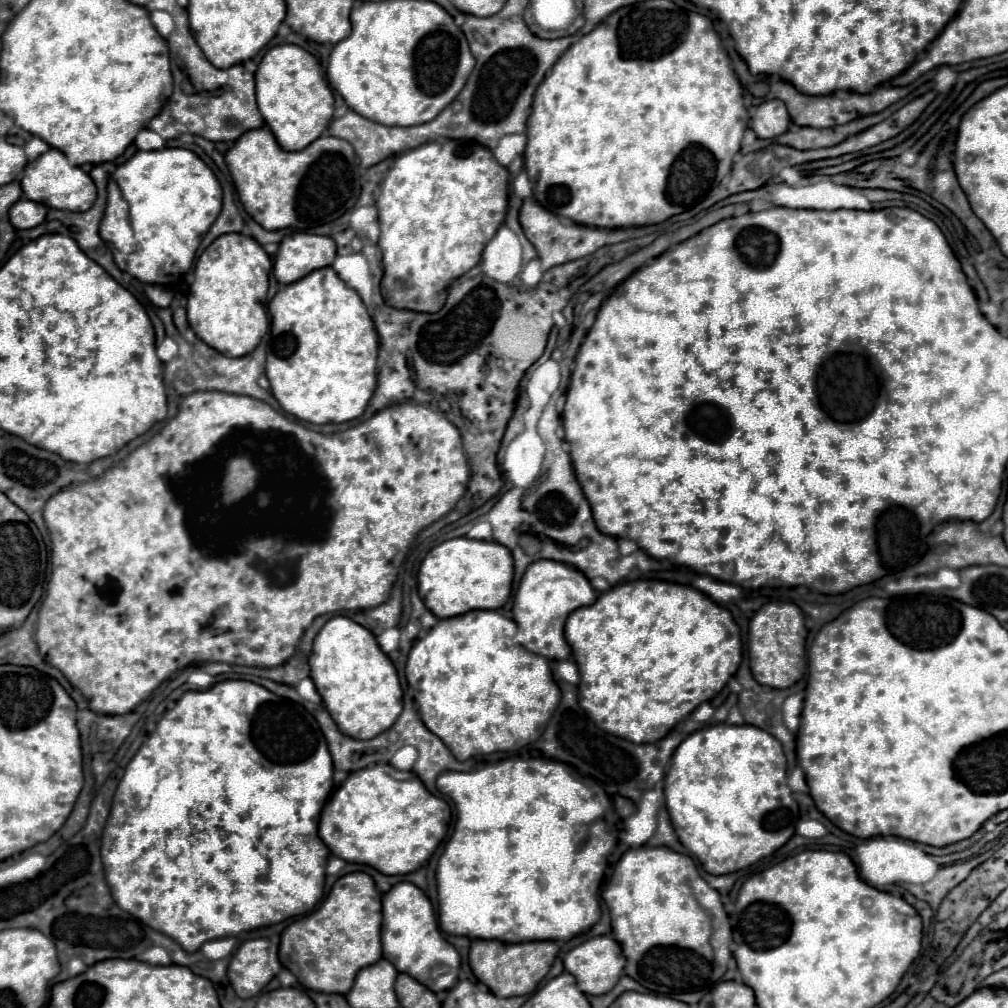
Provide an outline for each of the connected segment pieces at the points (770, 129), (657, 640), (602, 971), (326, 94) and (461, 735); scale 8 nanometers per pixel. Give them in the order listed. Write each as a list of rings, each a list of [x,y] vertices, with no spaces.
[[[782,100],[762,102],[756,108],[750,124],[750,128],[756,132],[758,138],[776,138],[778,134],[784,134],[788,126],[790,126],[790,116]]]
[[[634,580],[634,582],[616,584],[610,590],[602,592],[592,606],[578,608],[578,610],[574,610],[574,614],[570,614],[570,618],[566,620],[566,640],[572,646],[572,656],[574,656],[574,662],[578,664],[578,670],[580,670],[580,684],[578,684],[580,706],[586,710],[586,714],[592,718],[592,722],[600,730],[610,732],[610,734],[620,736],[620,738],[626,738],[626,740],[632,740],[636,744],[656,742],[656,740],[664,738],[698,704],[708,702],[710,698],[714,698],[724,688],[728,678],[738,670],[740,660],[742,660],[740,630],[738,630],[732,614],[726,608],[718,606],[714,600],[710,600],[704,592],[700,592],[696,588],[682,586],[682,584],[672,584],[672,582],[664,582],[664,580]]]
[[[594,936],[590,940],[582,942],[580,946],[572,948],[564,956],[566,972],[574,974],[576,982],[578,982],[578,988],[584,994],[596,994],[596,996],[598,994],[606,994],[606,992],[610,992],[616,986],[616,982],[622,976],[624,964],[626,964],[626,958],[622,954],[622,948],[620,948],[620,944],[612,936]]]
[[[280,44],[280,46],[270,48],[264,54],[264,58],[256,70],[256,102],[258,102],[258,110],[264,116],[268,128],[278,138],[278,144],[284,150],[306,148],[310,142],[314,142],[314,138],[318,138],[326,132],[326,128],[332,120],[332,114],[334,114],[334,96],[332,96],[332,90],[328,88],[328,82],[324,80],[324,76],[320,72],[318,60],[296,44]]]
[[[472,610],[454,618],[444,618],[438,620],[438,624],[434,628],[430,628],[426,632],[424,638],[418,638],[408,654],[408,662],[406,662],[406,680],[408,686],[414,690],[414,702],[418,706],[420,718],[426,724],[426,728],[434,734],[438,734],[438,738],[442,738],[442,742],[448,746],[448,750],[458,758],[458,760],[468,760],[472,756],[478,754],[492,754],[492,752],[512,752],[512,750],[520,750],[524,748],[528,742],[534,742],[542,736],[552,712],[556,710],[558,702],[560,702],[560,688],[552,678],[552,670],[546,658],[538,656],[538,654],[530,654],[528,650],[524,650],[522,646],[518,646],[514,642],[516,636],[516,622],[511,616],[498,614],[494,610]]]

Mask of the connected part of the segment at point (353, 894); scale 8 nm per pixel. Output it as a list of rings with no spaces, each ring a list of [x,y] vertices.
[[[352,872],[336,880],[326,900],[318,910],[294,920],[280,940],[280,962],[288,968],[306,990],[324,994],[346,994],[358,970],[382,958],[380,924],[382,924],[382,894],[372,876]]]

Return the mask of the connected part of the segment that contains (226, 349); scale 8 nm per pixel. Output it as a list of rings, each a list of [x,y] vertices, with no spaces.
[[[224,234],[216,238],[200,254],[194,268],[194,282],[188,292],[186,312],[196,336],[230,358],[250,354],[270,326],[266,314],[270,270],[270,256],[254,238],[244,234]]]

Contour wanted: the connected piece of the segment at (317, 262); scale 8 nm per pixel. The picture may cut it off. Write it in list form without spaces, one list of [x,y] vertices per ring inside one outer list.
[[[294,232],[280,242],[280,250],[274,256],[274,276],[280,284],[292,284],[304,278],[306,274],[310,274],[312,270],[330,266],[334,262],[334,256],[336,256],[336,244],[332,238],[306,234],[306,232]]]

